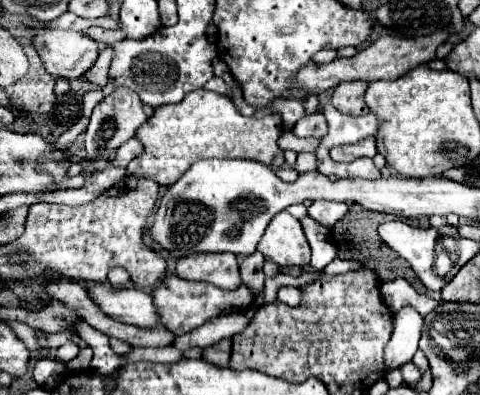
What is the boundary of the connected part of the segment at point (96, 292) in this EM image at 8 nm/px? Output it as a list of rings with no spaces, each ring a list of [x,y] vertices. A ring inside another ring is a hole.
[[[104,283],[88,289],[88,295],[108,317],[120,323],[128,323],[134,327],[162,325],[152,297],[140,289],[114,289],[110,283]]]

